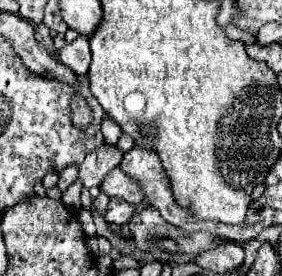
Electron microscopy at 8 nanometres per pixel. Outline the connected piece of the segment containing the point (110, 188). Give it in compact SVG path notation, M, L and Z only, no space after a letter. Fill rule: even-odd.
M115 167L105 177L105 181L101 183L101 189L109 197L121 197L133 205L139 205L145 201L143 189L139 189L139 181L131 181L131 177L127 177L127 173L123 173L119 167Z

